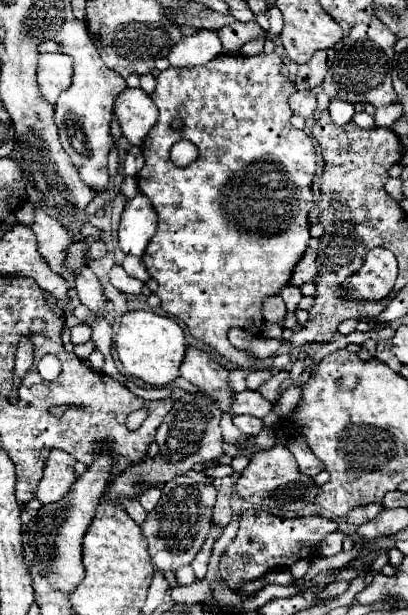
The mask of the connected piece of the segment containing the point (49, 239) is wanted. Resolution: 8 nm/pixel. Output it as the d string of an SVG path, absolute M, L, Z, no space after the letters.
M35 207L35 223L33 223L33 231L39 243L39 253L45 257L45 261L49 263L49 267L59 273L61 277L65 277L71 285L73 277L63 269L63 261L65 261L65 251L69 247L69 243L73 241L73 237L69 235L67 229L63 229L59 225L59 221L55 221L53 217L49 217L43 209Z

